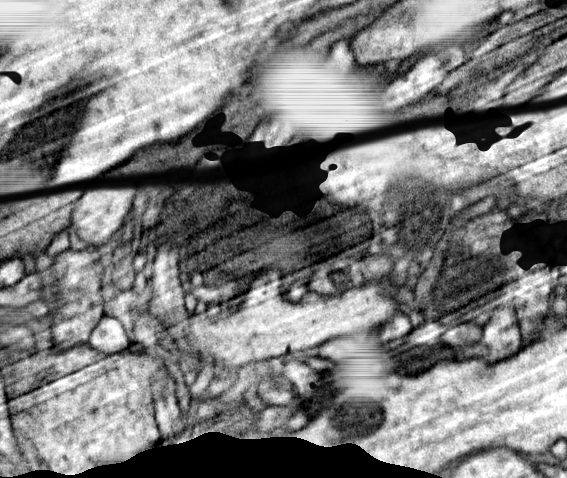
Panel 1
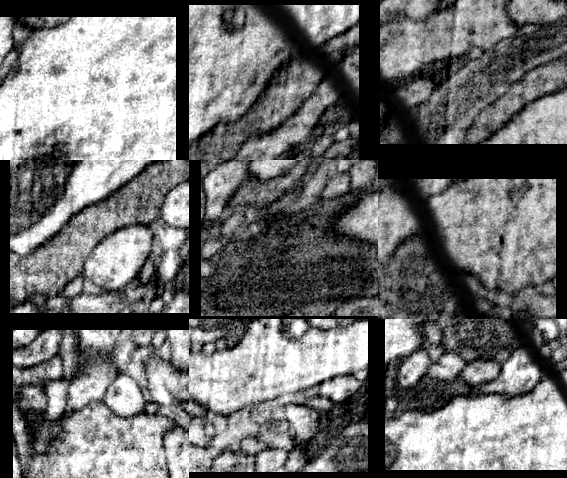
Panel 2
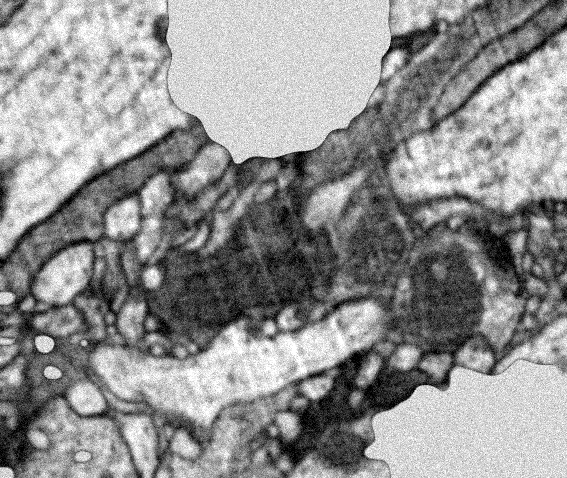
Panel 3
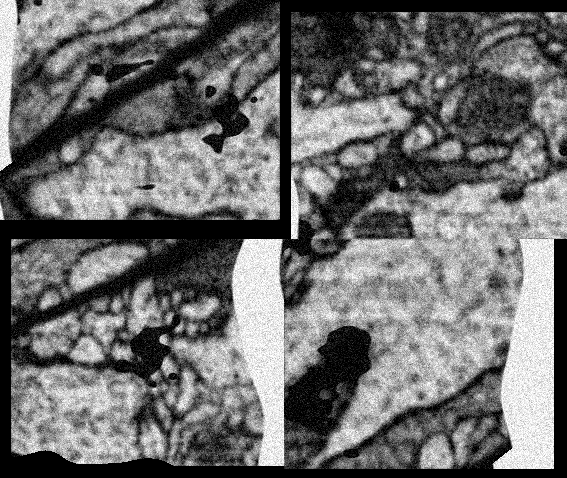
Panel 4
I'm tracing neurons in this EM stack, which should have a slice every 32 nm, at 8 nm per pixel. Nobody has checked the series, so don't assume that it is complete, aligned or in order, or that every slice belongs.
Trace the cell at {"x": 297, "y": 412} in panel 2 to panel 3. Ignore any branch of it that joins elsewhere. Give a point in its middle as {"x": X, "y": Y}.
{"x": 291, "y": 425}

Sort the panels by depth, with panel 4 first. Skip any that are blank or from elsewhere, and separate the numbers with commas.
4, 1, 2, 3

